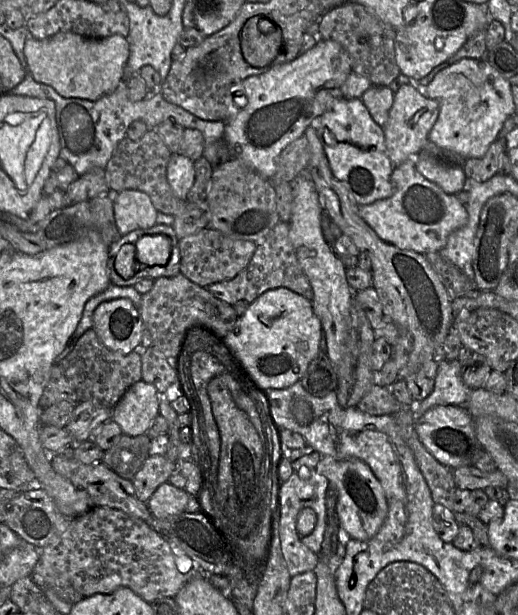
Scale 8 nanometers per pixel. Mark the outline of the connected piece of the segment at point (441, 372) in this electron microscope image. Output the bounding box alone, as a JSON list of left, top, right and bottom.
[410,359,472,427]

